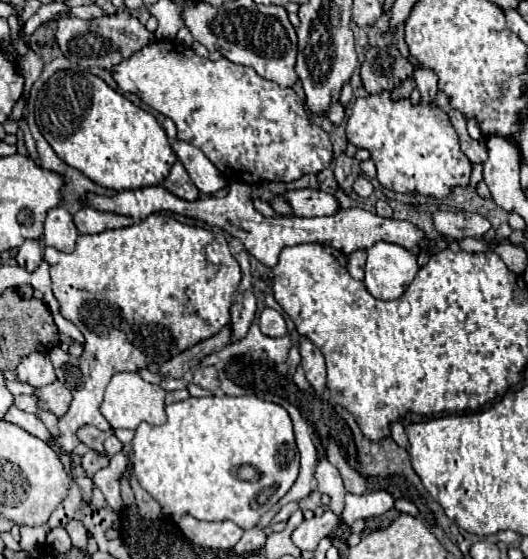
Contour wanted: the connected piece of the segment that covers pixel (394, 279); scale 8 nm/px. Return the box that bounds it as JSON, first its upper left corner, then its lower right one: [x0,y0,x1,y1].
[364,243,418,299]

